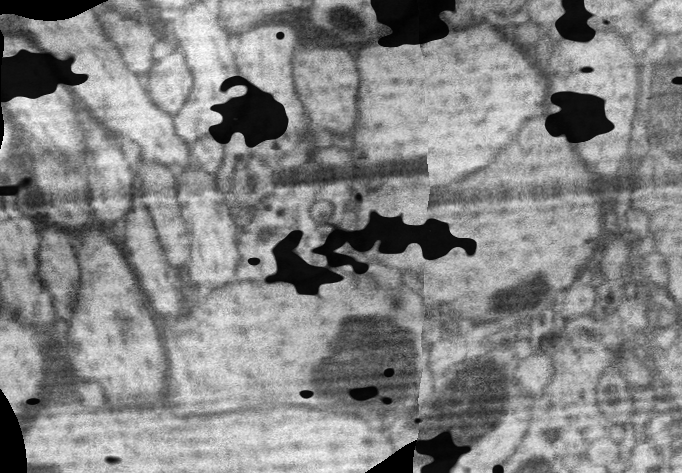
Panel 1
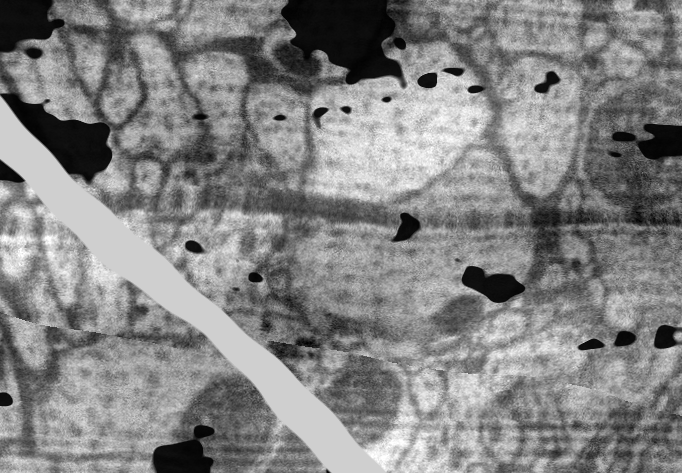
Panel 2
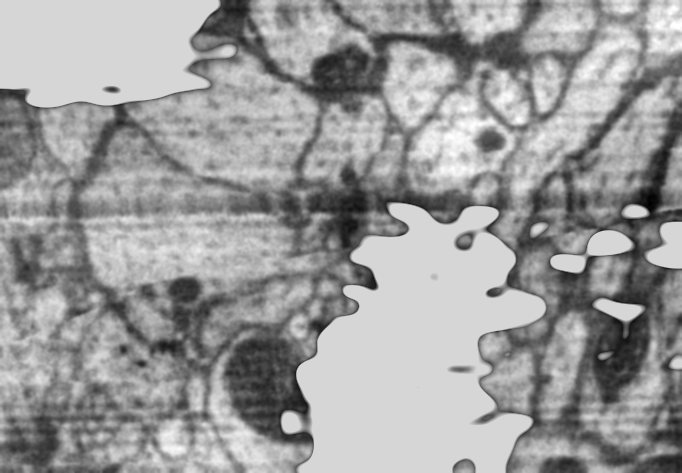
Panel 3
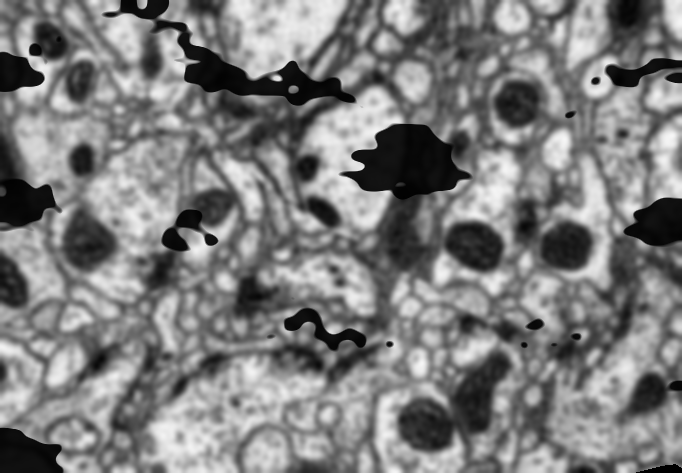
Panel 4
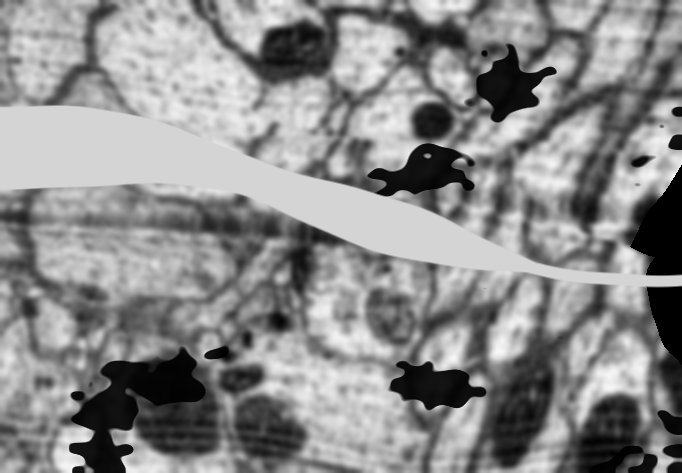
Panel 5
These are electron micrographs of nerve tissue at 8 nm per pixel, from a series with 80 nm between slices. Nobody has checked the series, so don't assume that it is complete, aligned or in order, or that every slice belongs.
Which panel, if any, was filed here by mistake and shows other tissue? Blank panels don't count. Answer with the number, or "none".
4

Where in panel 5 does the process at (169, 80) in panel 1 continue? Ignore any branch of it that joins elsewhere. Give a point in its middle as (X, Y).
(449, 72)

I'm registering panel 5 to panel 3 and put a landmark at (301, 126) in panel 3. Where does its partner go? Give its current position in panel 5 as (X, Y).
(249, 94)

